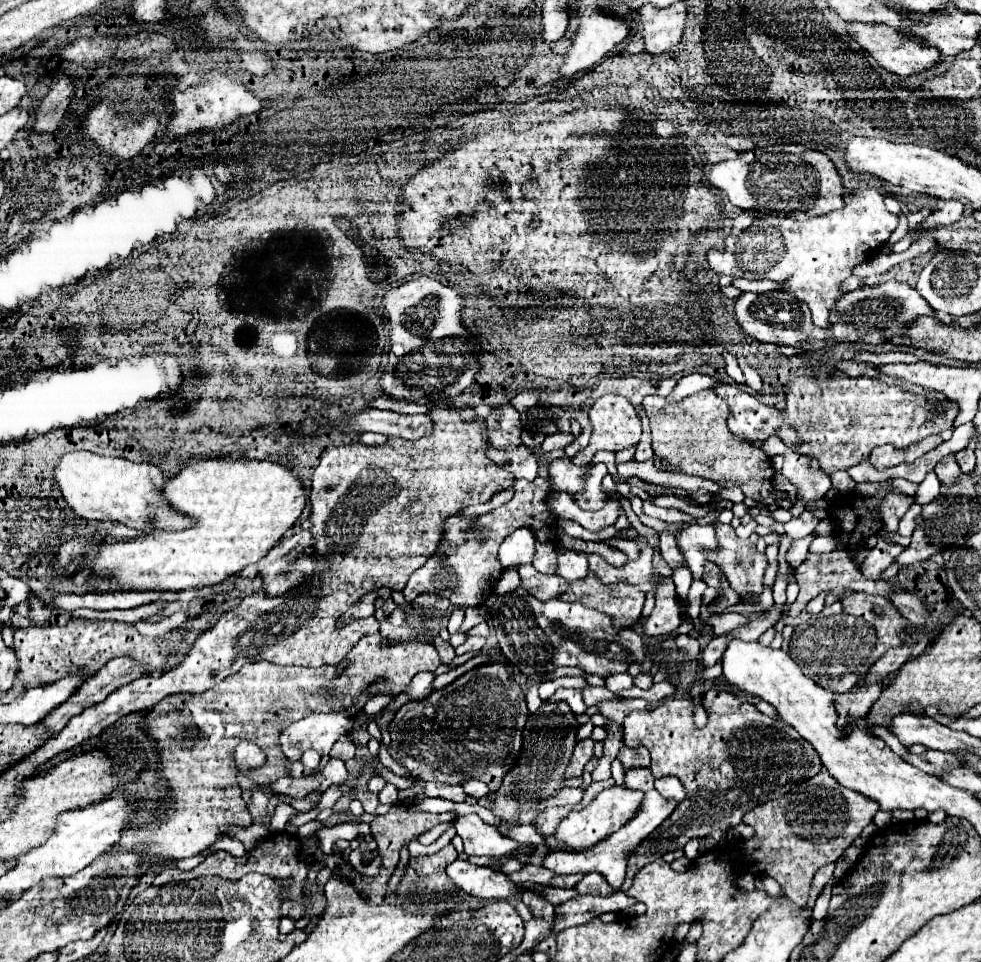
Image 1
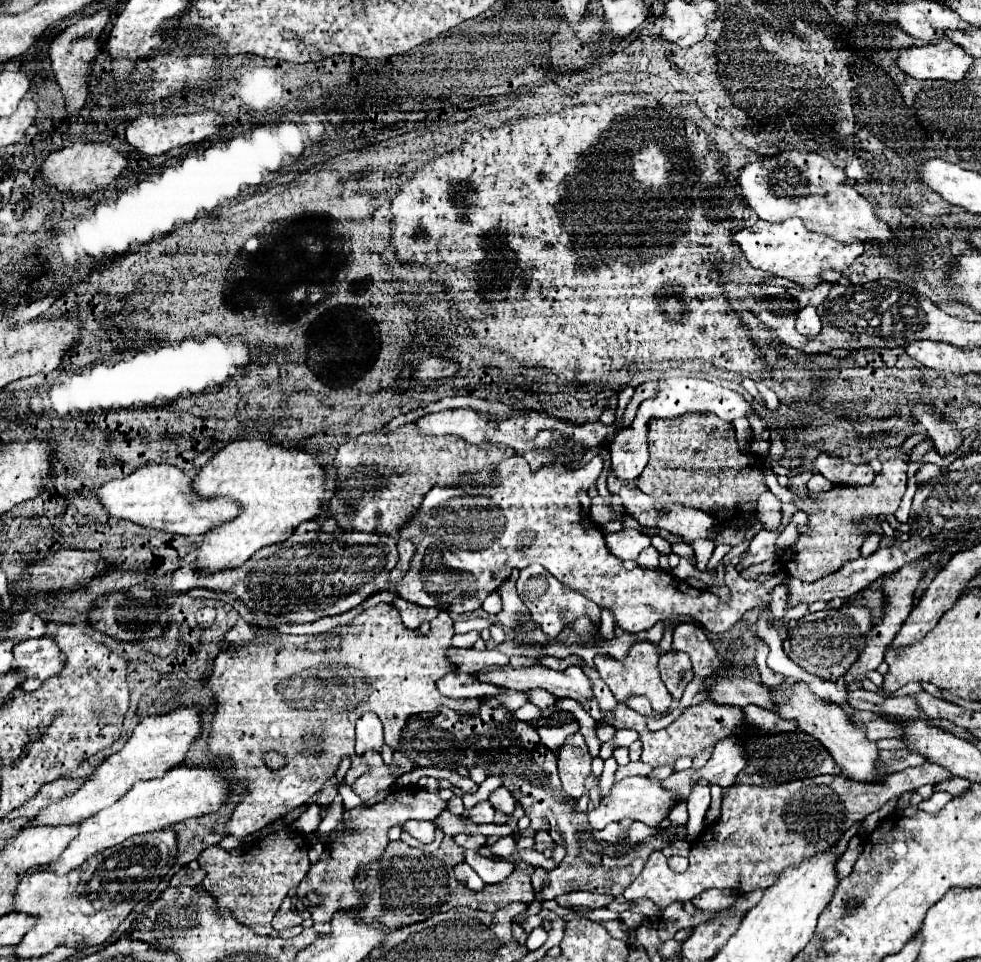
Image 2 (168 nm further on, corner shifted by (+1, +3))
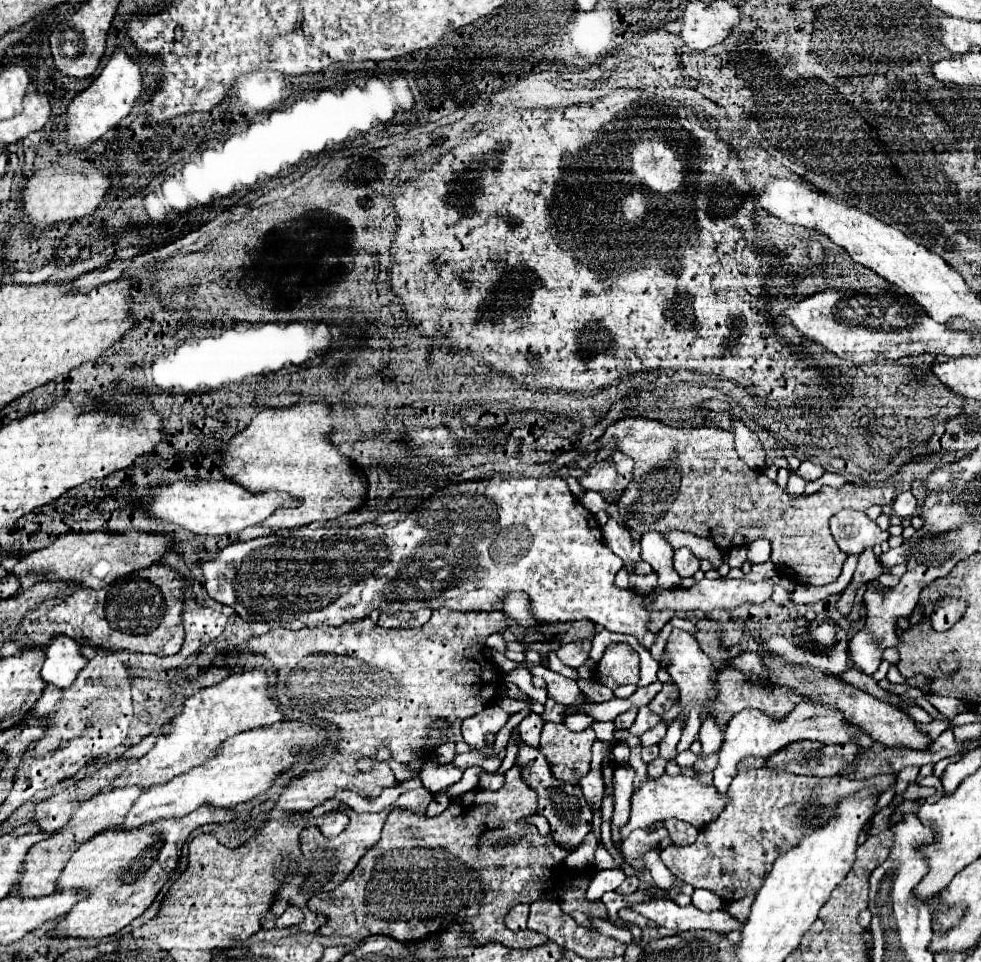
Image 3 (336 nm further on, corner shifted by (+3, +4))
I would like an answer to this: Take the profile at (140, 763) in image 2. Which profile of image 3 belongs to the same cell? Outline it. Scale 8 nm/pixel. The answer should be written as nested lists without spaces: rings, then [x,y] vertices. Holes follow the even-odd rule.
[[[253,668],[241,674],[231,674],[229,678],[221,680],[219,684],[201,690],[199,694],[185,700],[183,712],[171,718],[171,732],[167,736],[157,738],[155,748],[139,758],[137,762],[129,764],[125,772],[111,784],[111,788],[123,786],[155,786],[173,780],[177,774],[191,770],[217,754],[221,744],[245,730],[253,730],[259,726],[269,726],[275,722],[285,720],[279,712],[277,704],[269,694],[269,682],[263,668]]]

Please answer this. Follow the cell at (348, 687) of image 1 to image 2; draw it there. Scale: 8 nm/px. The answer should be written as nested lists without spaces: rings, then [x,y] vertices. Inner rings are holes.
[[[379,603],[367,611],[363,611],[349,627],[325,635],[341,635],[341,645],[337,649],[311,653],[303,649],[301,645],[307,639],[313,639],[309,635],[281,635],[279,639],[267,639],[259,645],[245,645],[245,647],[233,647],[231,651],[219,653],[215,659],[215,671],[207,679],[205,687],[215,699],[215,713],[211,721],[211,733],[207,737],[207,751],[209,755],[217,759],[229,759],[231,767],[225,769],[225,775],[231,783],[241,785],[247,789],[247,795],[241,803],[235,805],[229,821],[223,825],[225,835],[233,835],[237,839],[243,839],[269,823],[277,821],[283,813],[311,803],[313,795],[323,787],[323,783],[337,771],[339,763],[345,758],[351,758],[351,768],[348,770],[345,780],[352,785],[360,775],[369,770],[367,763],[355,753],[355,721],[367,713],[373,711],[383,723],[385,731],[385,743],[393,749],[399,747],[401,729],[405,725],[405,719],[417,713],[425,711],[437,711],[437,707],[445,705],[459,713],[479,713],[479,701],[475,699],[449,699],[441,697],[435,689],[435,679],[447,675],[449,659],[445,657],[445,649],[451,645],[453,637],[453,621],[447,611],[441,611],[431,621],[431,635],[421,637],[417,631],[407,629],[399,613],[393,605]],[[273,641],[281,645],[275,647]],[[319,731],[323,735],[323,741],[329,743],[329,747],[321,747],[317,757],[307,757],[301,747],[301,737],[305,733]],[[267,751],[279,751],[287,759],[287,767],[281,771],[271,771],[263,763],[263,753]],[[350,780],[350,781],[349,781]]]

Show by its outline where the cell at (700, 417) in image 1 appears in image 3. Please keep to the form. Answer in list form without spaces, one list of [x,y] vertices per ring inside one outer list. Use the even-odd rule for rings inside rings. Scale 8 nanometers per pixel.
[[[625,418],[611,424],[605,434],[597,440],[597,446],[589,446],[583,452],[601,452],[613,446],[615,450],[627,454],[633,462],[633,480],[623,490],[617,508],[623,524],[635,532],[691,532],[713,540],[721,550],[731,550],[735,546],[747,546],[757,538],[767,538],[773,544],[773,564],[781,570],[781,576],[797,584],[825,586],[839,578],[848,555],[843,554],[829,532],[829,518],[843,508],[866,511],[873,504],[891,504],[895,498],[895,488],[873,488],[873,486],[853,486],[843,484],[841,488],[823,486],[811,496],[777,496],[779,486],[763,476],[761,470],[749,468],[735,450],[735,440],[731,432],[719,428],[671,428],[657,420],[647,418]]]

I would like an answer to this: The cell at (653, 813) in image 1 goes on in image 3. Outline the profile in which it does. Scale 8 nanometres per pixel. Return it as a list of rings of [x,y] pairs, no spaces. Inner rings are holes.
[[[805,700],[797,702],[797,708],[783,720],[771,720],[759,710],[743,710],[733,716],[725,730],[725,742],[719,752],[719,764],[715,768],[714,786],[717,786],[719,794],[725,794],[731,780],[737,776],[737,762],[745,756],[769,756],[781,750],[781,746],[787,746],[789,742],[797,740],[817,740],[825,744],[845,744],[855,742],[855,732],[861,732],[859,728],[847,724],[839,710],[833,710],[829,706],[813,706]]]

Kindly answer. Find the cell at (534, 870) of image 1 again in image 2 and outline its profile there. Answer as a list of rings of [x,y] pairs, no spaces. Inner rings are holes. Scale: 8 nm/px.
[[[465,849],[465,863],[469,863],[475,869],[475,873],[489,885],[507,879],[513,871],[511,863],[507,863],[507,861],[495,863],[487,857],[479,857],[475,851],[469,851],[469,849]]]

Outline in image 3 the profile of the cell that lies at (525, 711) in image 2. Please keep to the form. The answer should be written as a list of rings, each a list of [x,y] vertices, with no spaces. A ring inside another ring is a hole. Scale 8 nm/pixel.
[[[489,704],[479,714],[463,720],[461,732],[463,732],[465,744],[479,750],[481,754],[491,754],[493,744],[485,742],[485,736],[497,734],[505,726],[507,720],[509,720],[509,714],[499,704]]]

